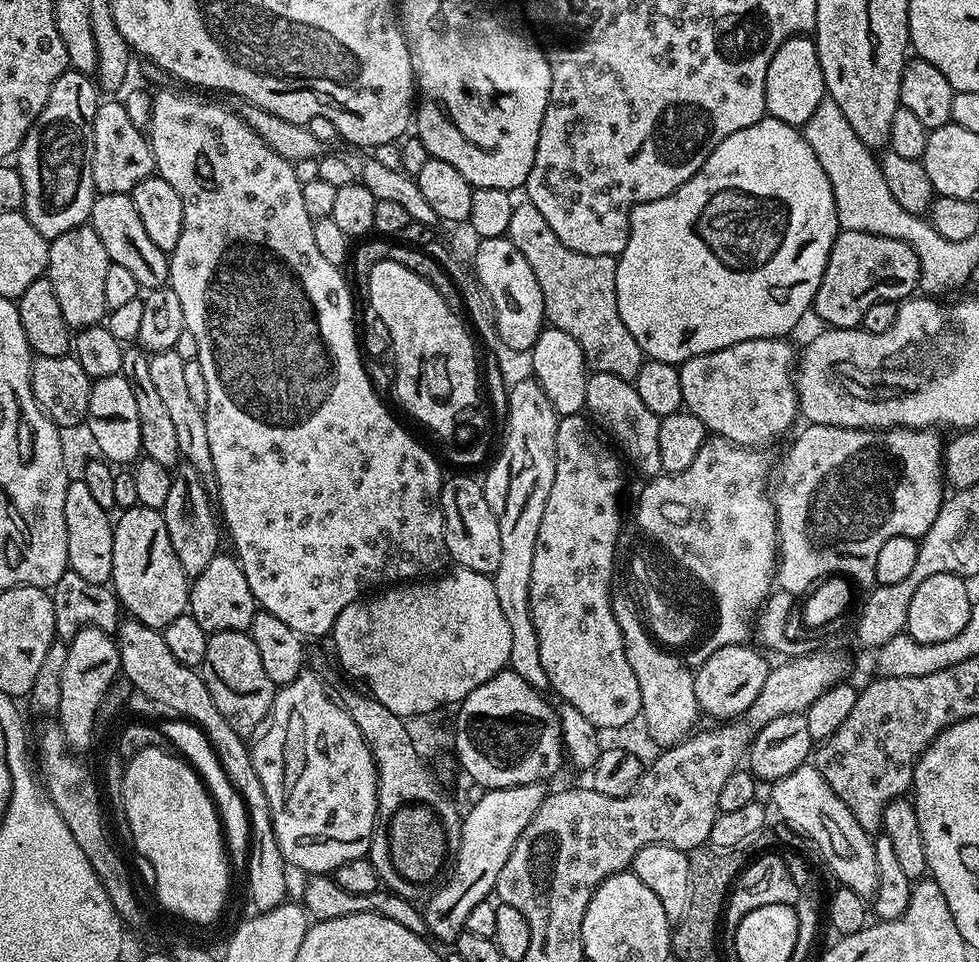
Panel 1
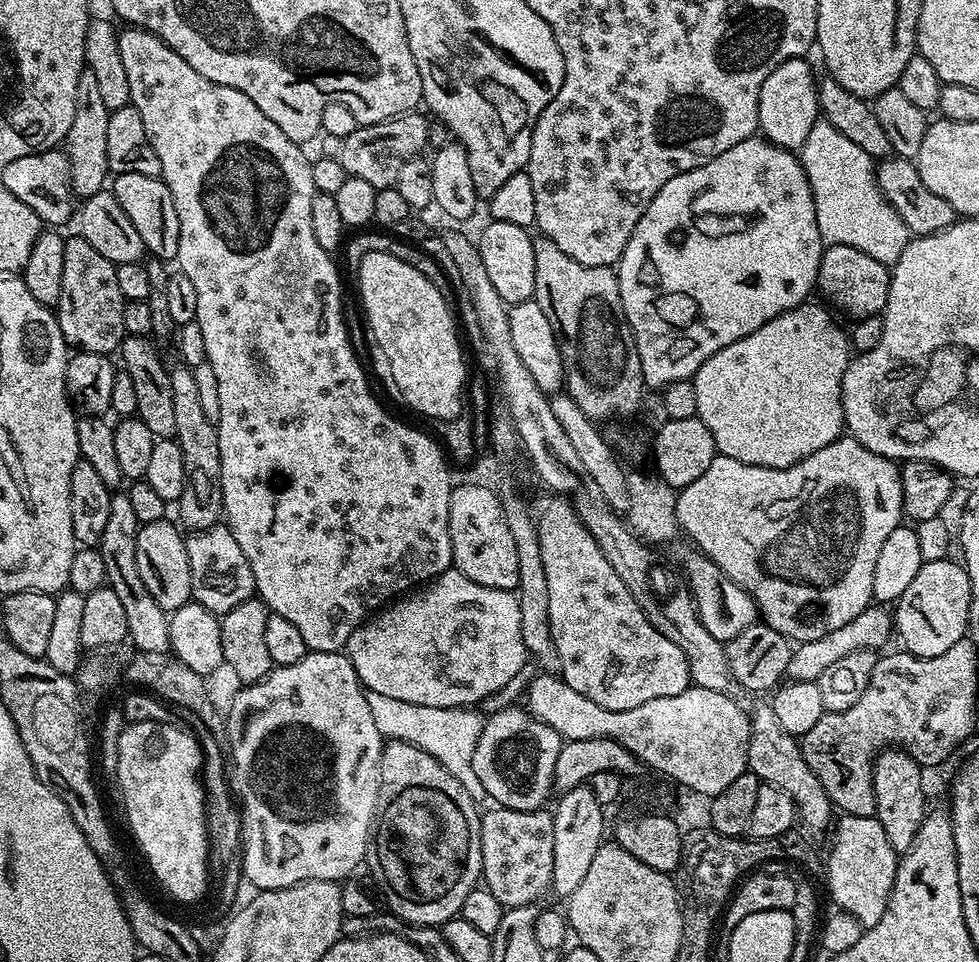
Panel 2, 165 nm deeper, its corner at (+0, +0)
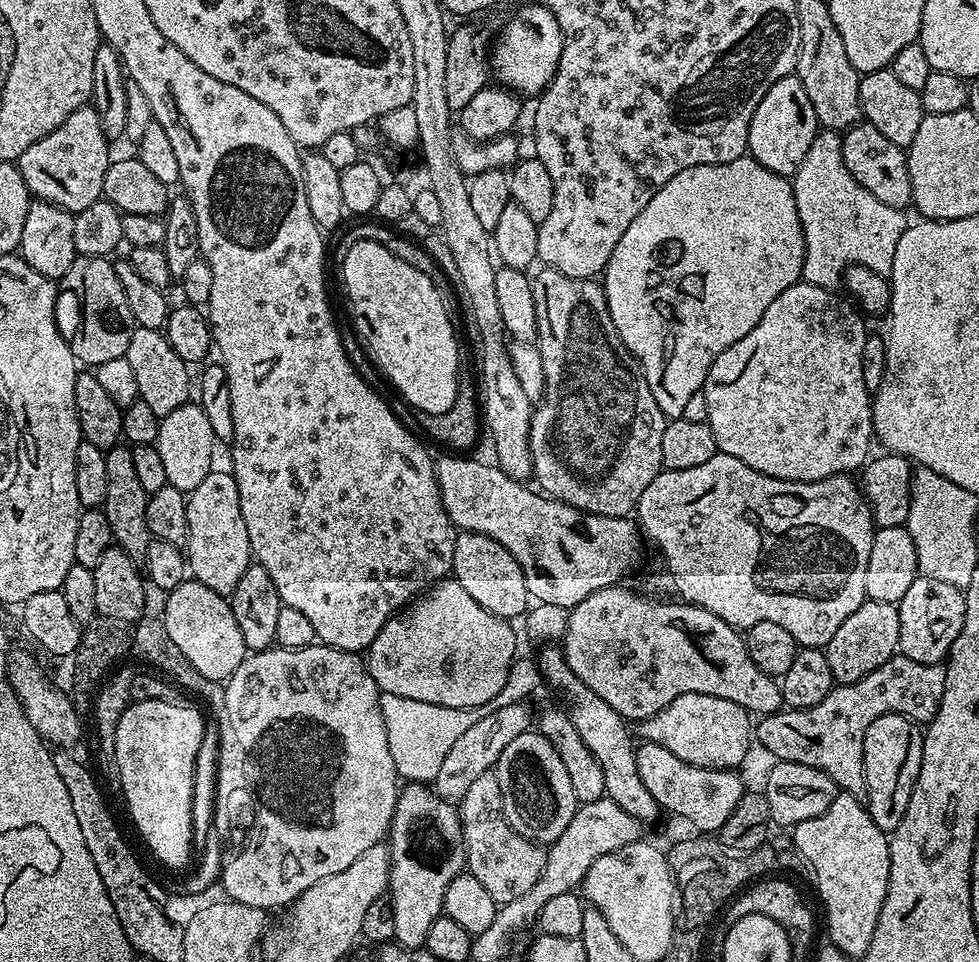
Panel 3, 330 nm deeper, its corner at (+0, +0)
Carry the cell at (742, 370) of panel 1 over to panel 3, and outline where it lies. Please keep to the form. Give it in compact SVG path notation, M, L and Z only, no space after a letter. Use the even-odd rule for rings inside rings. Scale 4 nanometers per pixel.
M803 282L782 290L782 294L778 294L778 298L770 302L766 314L758 318L758 326L754 326L754 330L750 330L746 338L738 338L734 346L722 350L722 354L714 358L704 379L702 391L706 398L706 414L708 415L706 422L714 434L717 452L725 452L730 454L730 458L738 458L738 462L746 462L750 470L758 470L774 478L801 480L802 482L814 482L831 476L855 473L855 468L857 467L857 471L869 459L868 447L874 444L874 433L872 431L872 396L866 382L862 382L862 350L866 335L865 317L848 300L849 305L846 301L839 300L836 294L835 291Z

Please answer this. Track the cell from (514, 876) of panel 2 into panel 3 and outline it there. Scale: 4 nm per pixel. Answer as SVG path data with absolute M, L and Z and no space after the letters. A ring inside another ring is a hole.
M495 771L482 774L466 790L464 799L459 801L460 821L464 831L464 845L468 862L466 870L482 887L490 893L490 898L499 906L506 902L514 902L521 894L526 894L544 869L545 849L541 845L528 840L508 826L500 802L500 787Z

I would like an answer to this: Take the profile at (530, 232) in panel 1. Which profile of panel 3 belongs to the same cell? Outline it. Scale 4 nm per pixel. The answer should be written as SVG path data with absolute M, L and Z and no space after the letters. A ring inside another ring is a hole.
M544 266L537 276L531 277L534 306L536 307L536 338L534 344L542 354L542 374L544 375L544 397L532 409L532 425L529 432L529 446L533 460L532 476L537 480L539 491L554 500L561 500L583 512L595 516L628 516L639 505L642 490L654 482L654 478L664 468L662 462L662 430L666 430L668 420L662 414L658 402L654 402L654 394L642 374L639 362L632 356L622 342L618 330L614 326L614 318L610 318L610 306L606 302L603 287L595 279L583 280L570 278L558 270Z

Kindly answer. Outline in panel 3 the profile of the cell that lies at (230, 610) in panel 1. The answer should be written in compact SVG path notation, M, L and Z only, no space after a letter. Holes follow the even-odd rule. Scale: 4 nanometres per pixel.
M213 470L202 478L201 484L193 492L187 493L186 526L188 527L188 542L186 545L186 568L191 579L202 582L202 586L210 586L210 590L219 596L231 597L234 586L246 574L249 564L253 563L250 550L250 534L246 534L246 522L242 519L242 502L238 502L238 486L231 471Z

